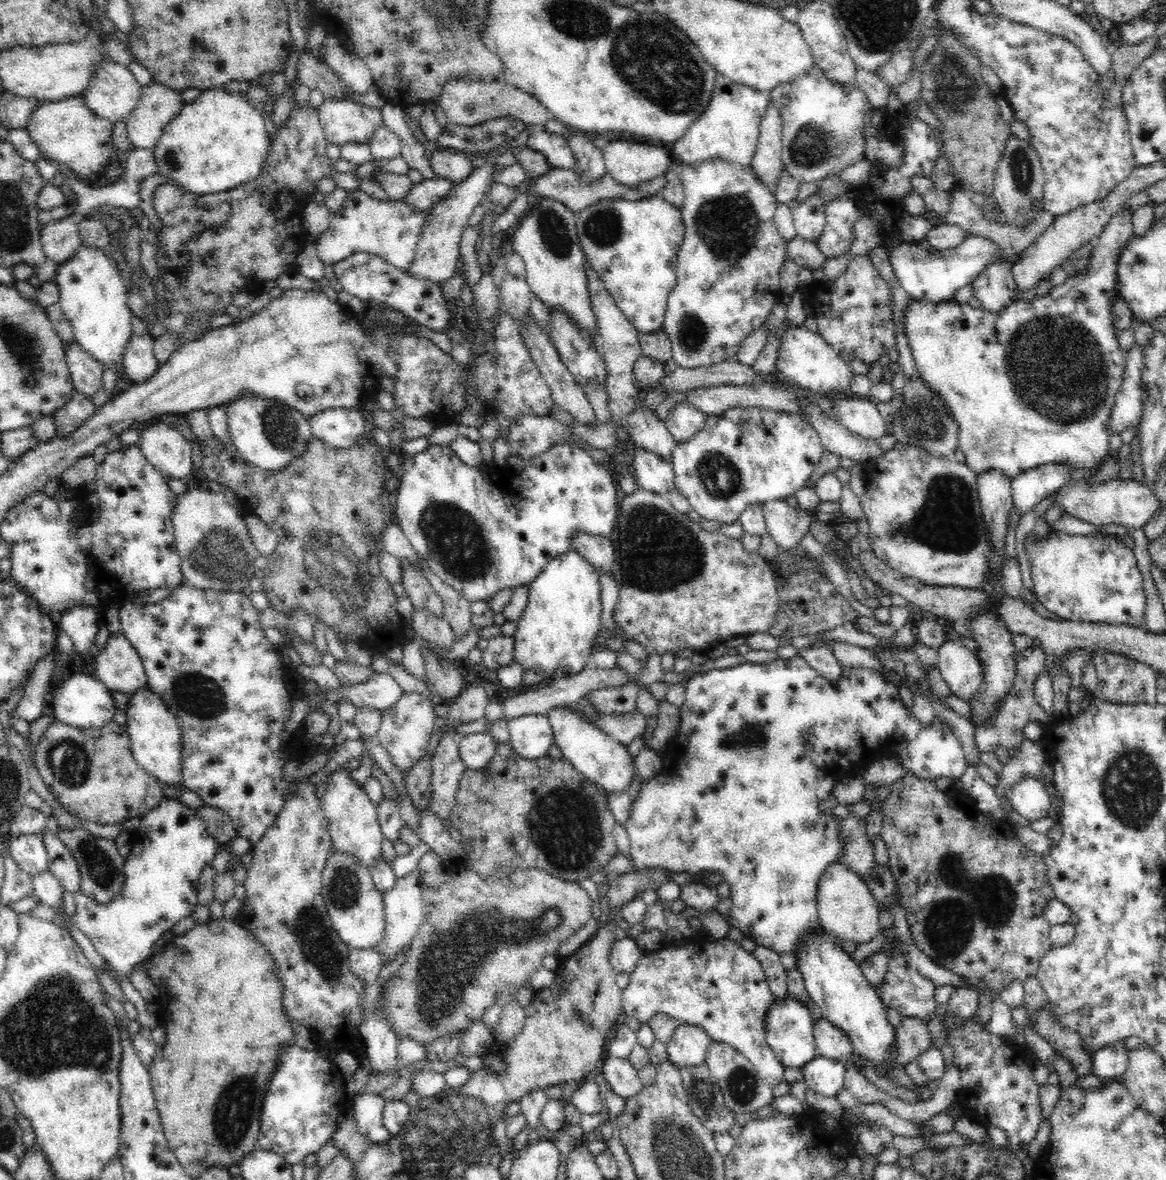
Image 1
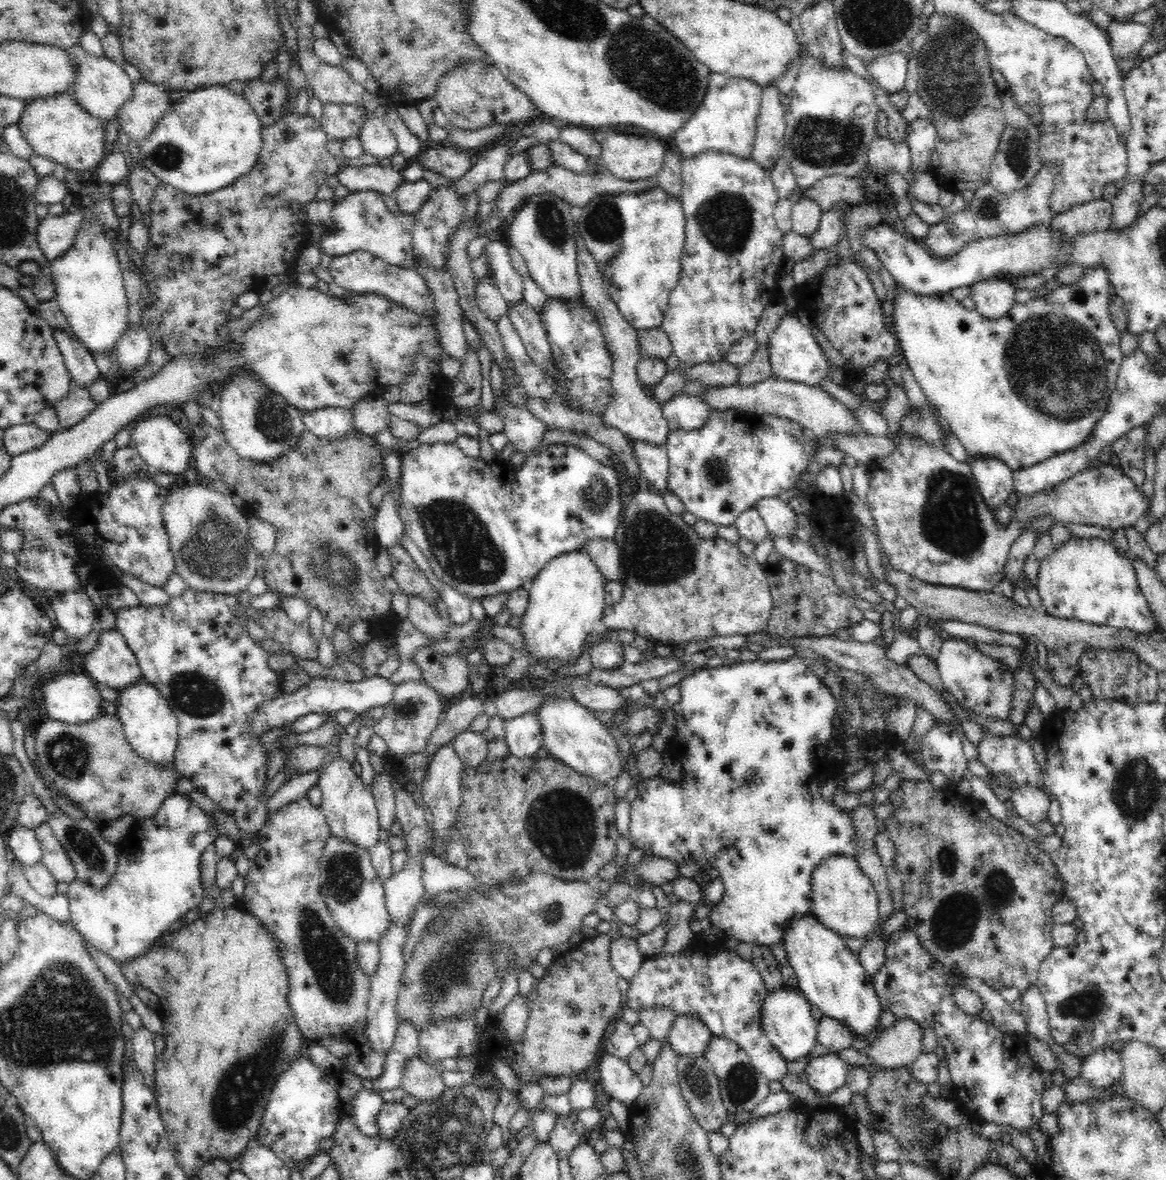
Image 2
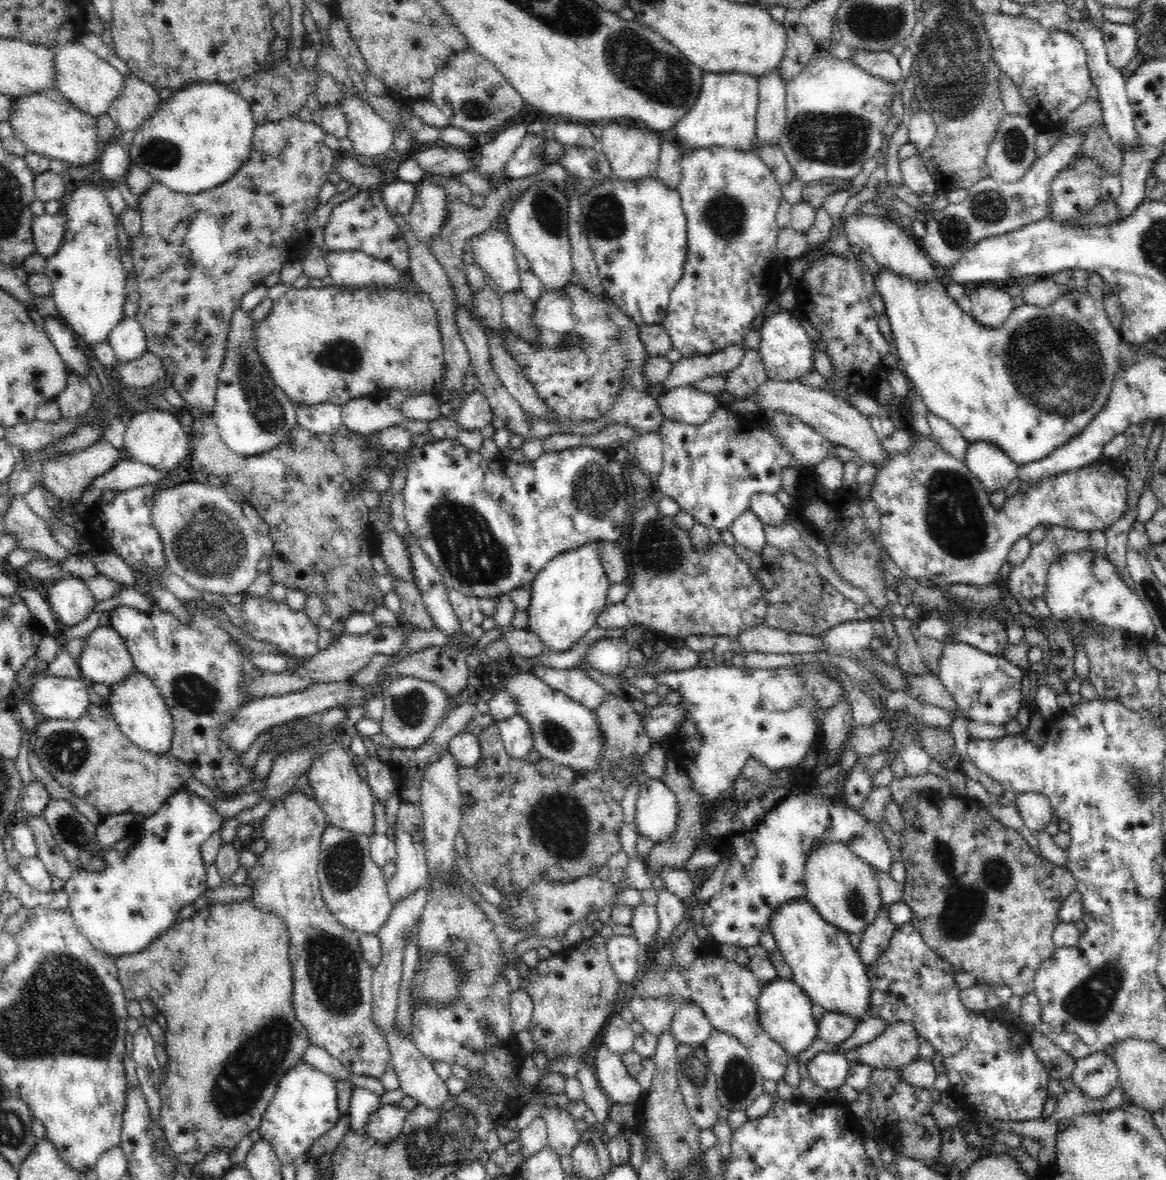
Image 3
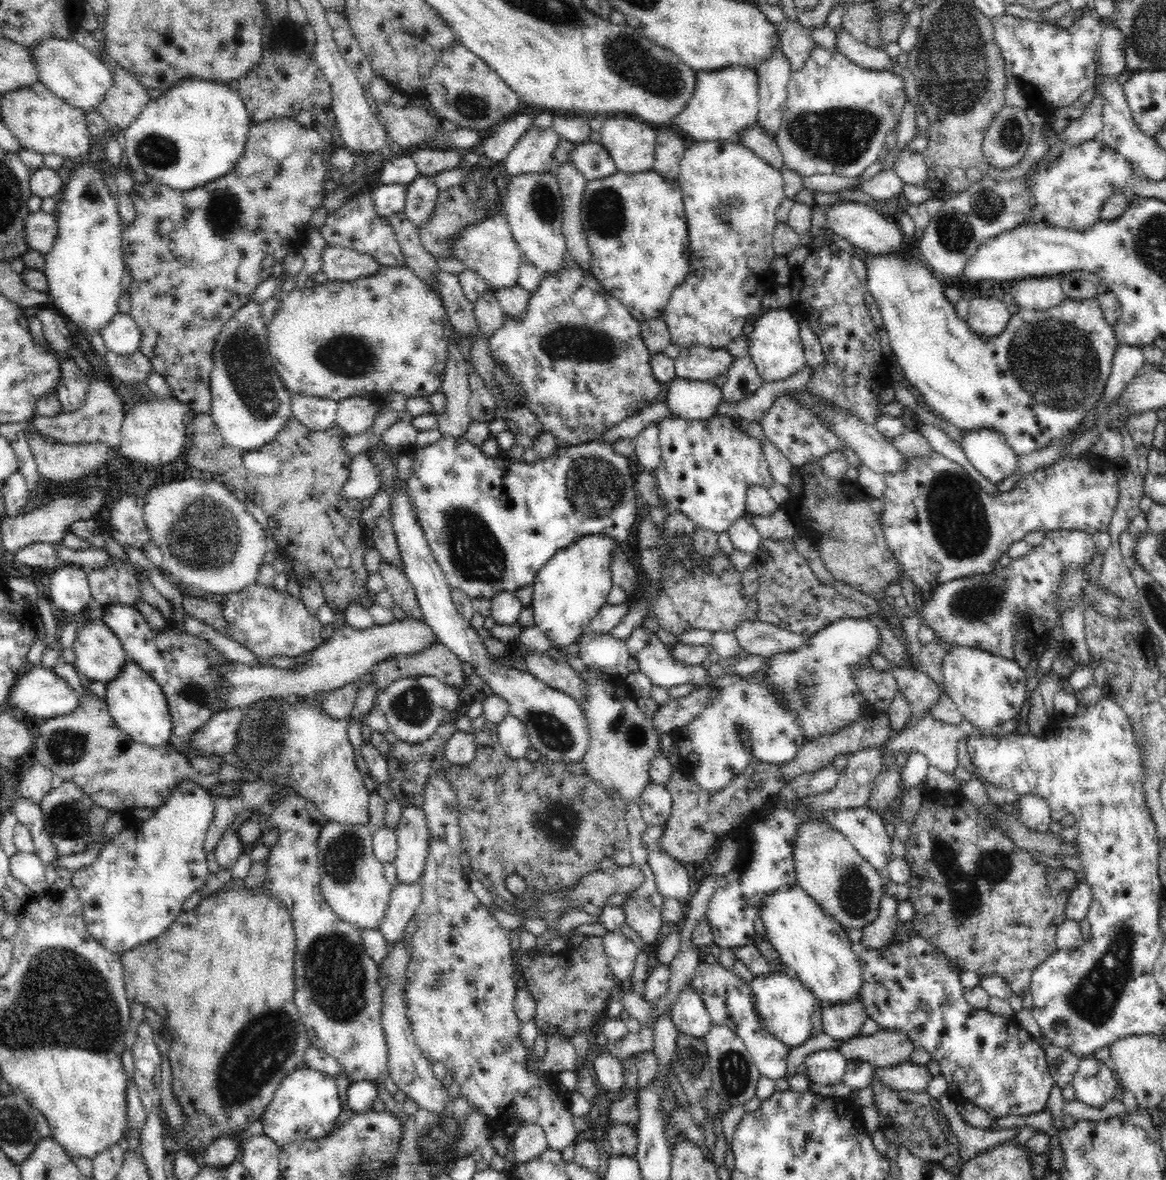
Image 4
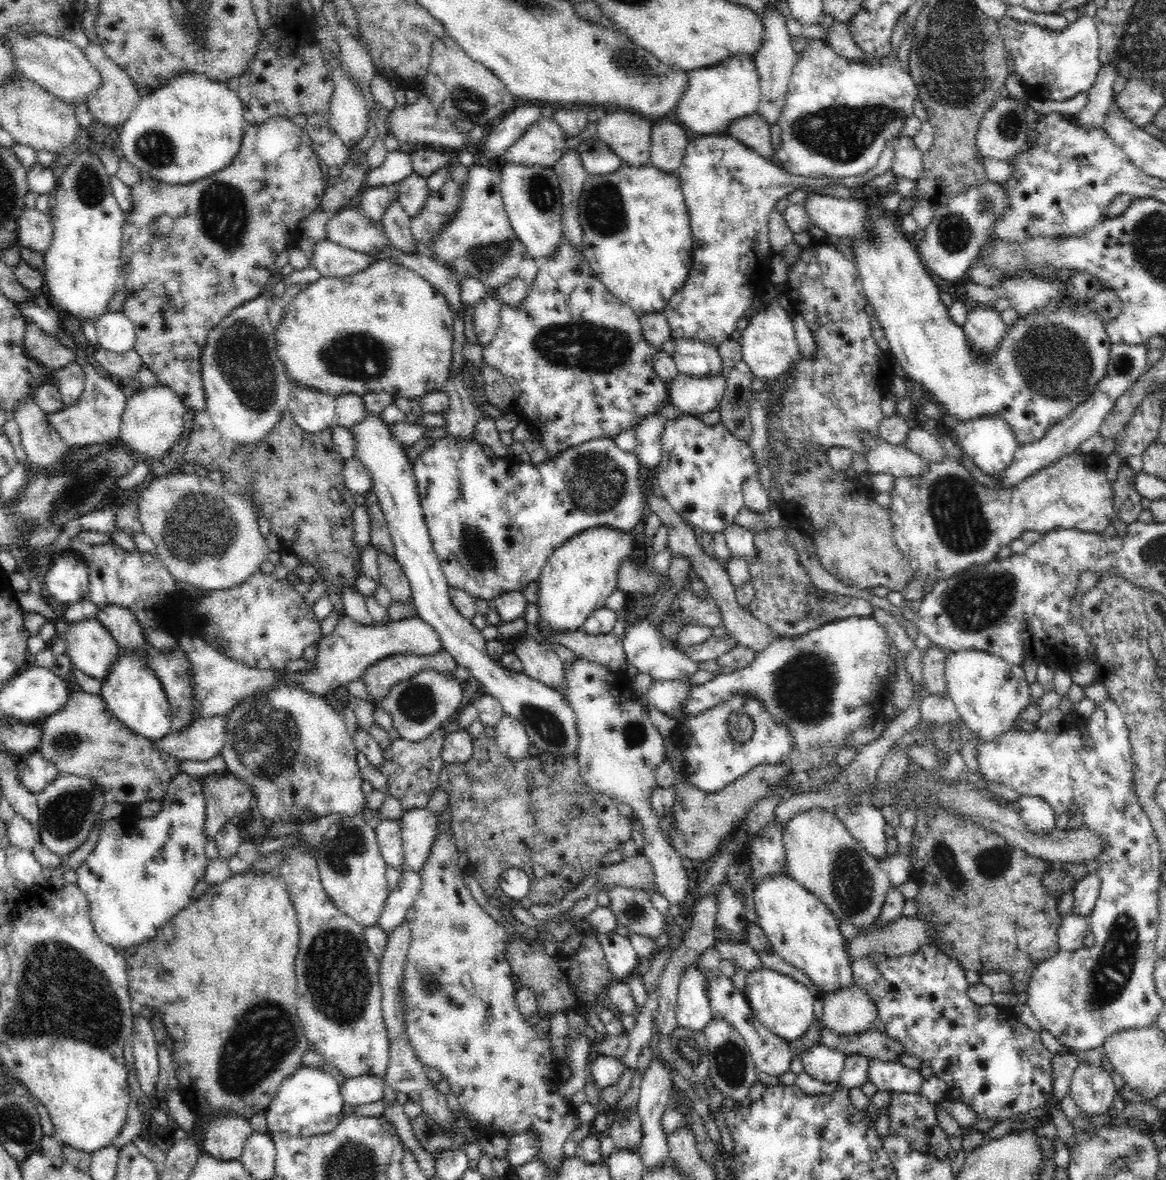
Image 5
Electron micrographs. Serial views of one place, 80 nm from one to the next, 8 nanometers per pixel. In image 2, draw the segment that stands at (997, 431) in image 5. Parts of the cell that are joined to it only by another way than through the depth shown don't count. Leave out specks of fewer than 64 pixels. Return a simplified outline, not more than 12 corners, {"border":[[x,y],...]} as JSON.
{"border":[[968,459],[984,503],[994,510],[1014,490],[1002,460]]}

